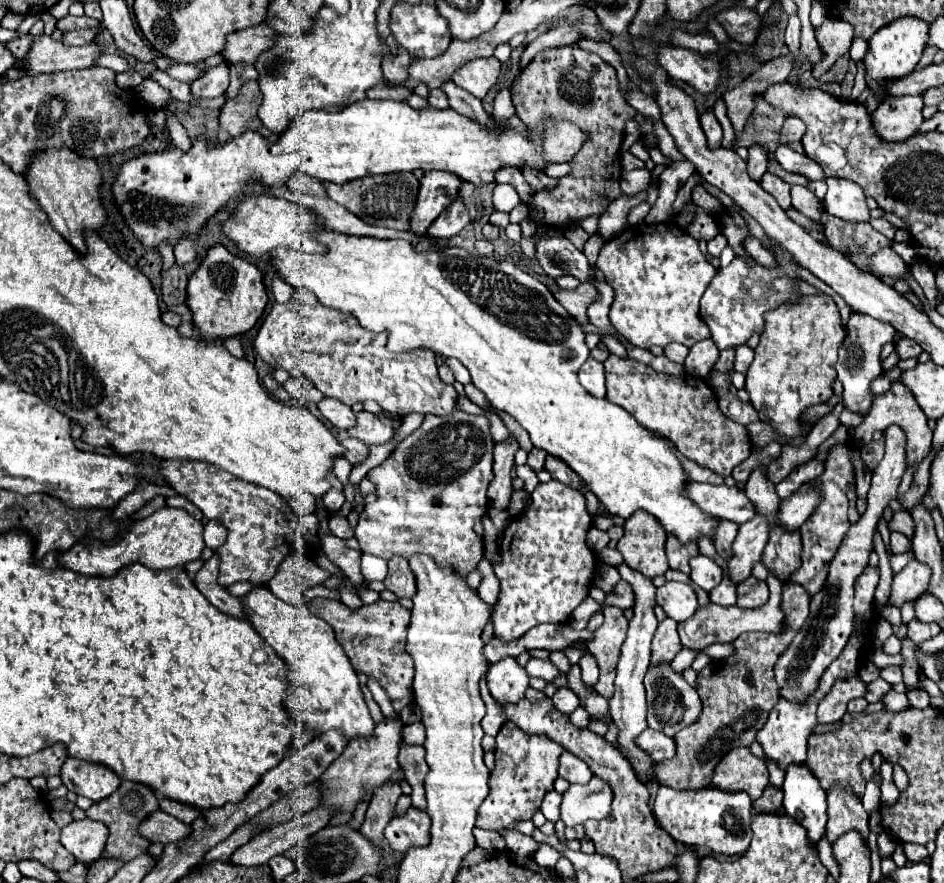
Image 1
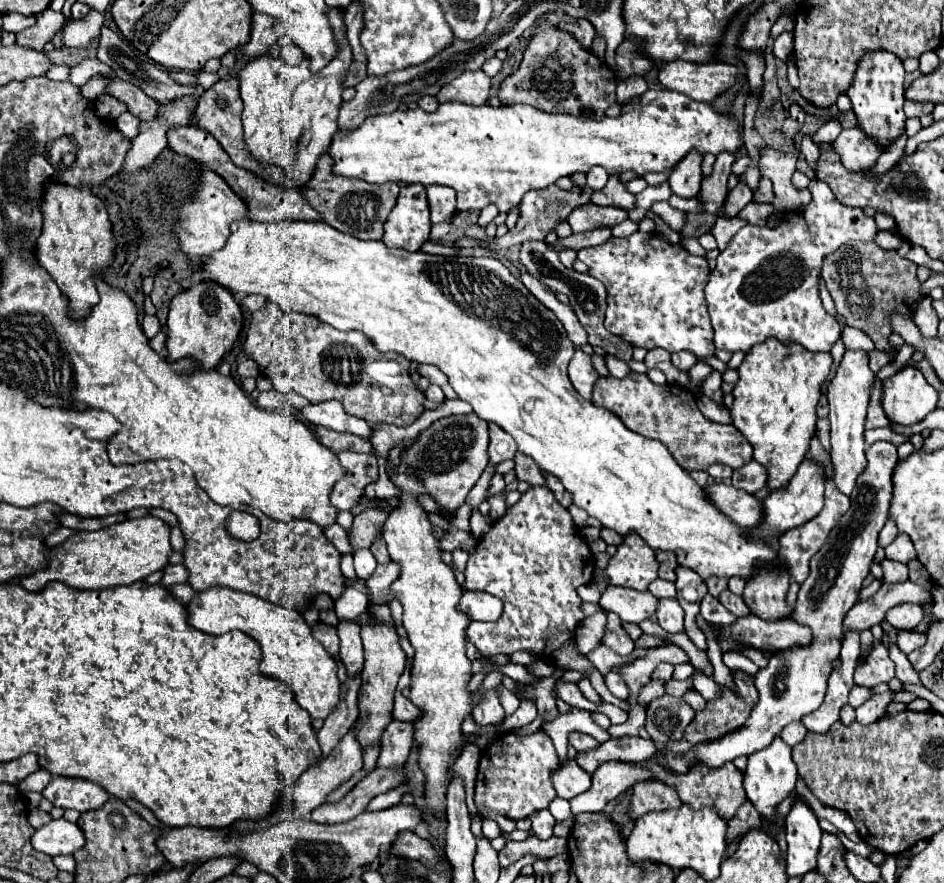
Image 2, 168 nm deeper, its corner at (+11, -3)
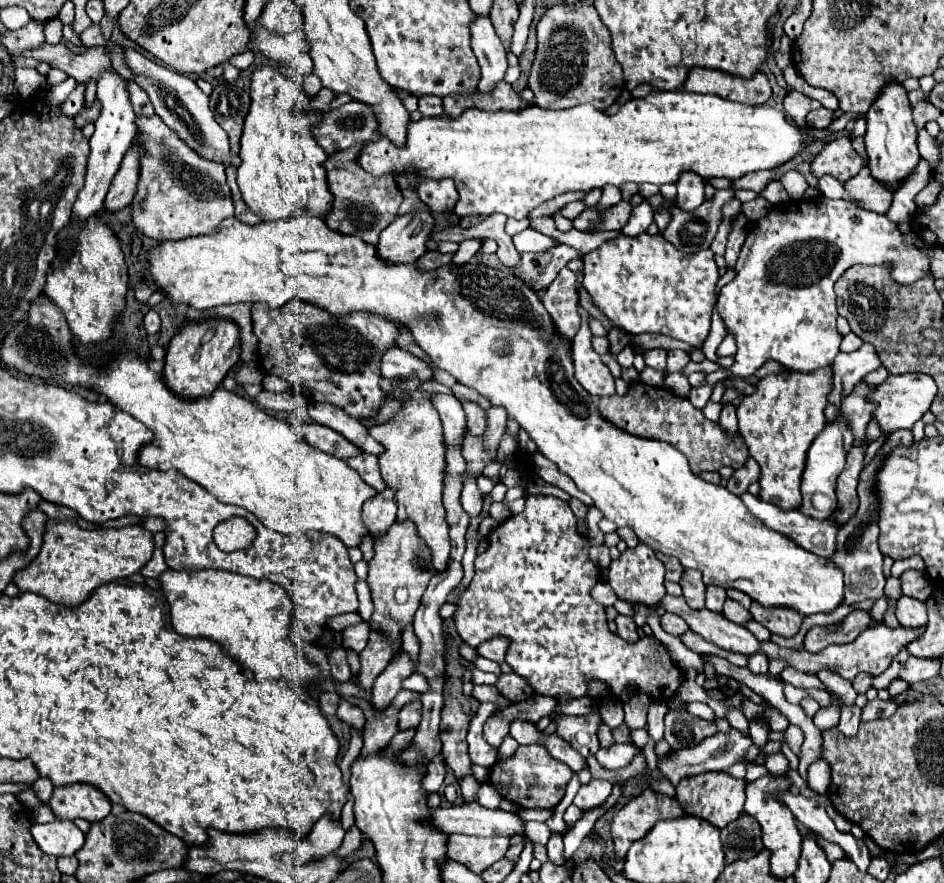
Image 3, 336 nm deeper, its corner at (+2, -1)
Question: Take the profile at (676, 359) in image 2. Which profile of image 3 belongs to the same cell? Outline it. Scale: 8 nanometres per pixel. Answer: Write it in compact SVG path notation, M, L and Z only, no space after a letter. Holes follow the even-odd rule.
M668 351L668 373L682 371L690 363L690 355L686 351Z

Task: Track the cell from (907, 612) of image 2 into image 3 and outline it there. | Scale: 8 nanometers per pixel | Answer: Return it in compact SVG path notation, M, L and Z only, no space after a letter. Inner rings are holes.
M902 595L896 603L896 619L900 621L902 627L924 627L926 613L928 613L926 603L922 603L914 597Z

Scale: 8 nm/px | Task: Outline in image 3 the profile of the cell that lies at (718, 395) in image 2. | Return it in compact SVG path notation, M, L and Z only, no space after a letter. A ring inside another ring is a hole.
M726 403L722 405L722 415L720 415L720 427L730 431L730 433L736 433L738 431L738 419L736 419L736 407L732 403Z

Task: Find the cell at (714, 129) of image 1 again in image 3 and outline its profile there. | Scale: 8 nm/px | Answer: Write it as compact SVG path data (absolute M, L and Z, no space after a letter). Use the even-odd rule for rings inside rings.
M682 173L682 177L676 181L678 195L676 205L686 211L694 211L704 201L704 179L696 173Z

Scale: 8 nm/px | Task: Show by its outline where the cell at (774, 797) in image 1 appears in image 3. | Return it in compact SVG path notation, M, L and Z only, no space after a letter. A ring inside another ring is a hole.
M746 813L722 829L722 843L728 863L754 857L758 851L764 849L760 825L754 817Z

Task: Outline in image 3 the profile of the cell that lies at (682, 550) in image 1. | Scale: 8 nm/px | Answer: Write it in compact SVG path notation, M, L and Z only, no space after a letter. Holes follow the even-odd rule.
M658 553L658 559L660 559L660 561L664 563L664 567L666 567L666 581L680 581L680 577L682 577L682 573L684 573L680 561L678 561L676 557L666 557L666 555L662 555L662 553Z

